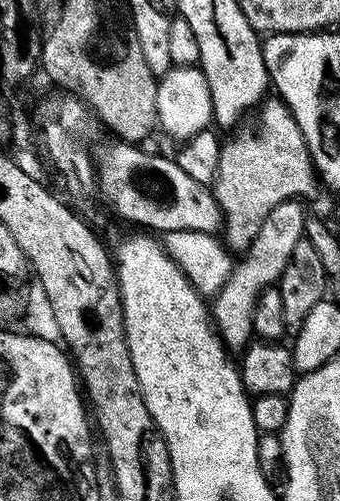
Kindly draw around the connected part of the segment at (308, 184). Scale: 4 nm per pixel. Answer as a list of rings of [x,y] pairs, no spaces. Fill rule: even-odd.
[[[269,99],[260,106],[257,115],[257,129],[237,133],[222,144],[219,167],[211,186],[221,208],[223,244],[237,255],[251,247],[259,235],[259,227],[263,227],[267,215],[279,203],[305,199],[308,193],[319,189],[303,131],[299,131],[299,123],[295,123],[288,105],[280,99]]]

